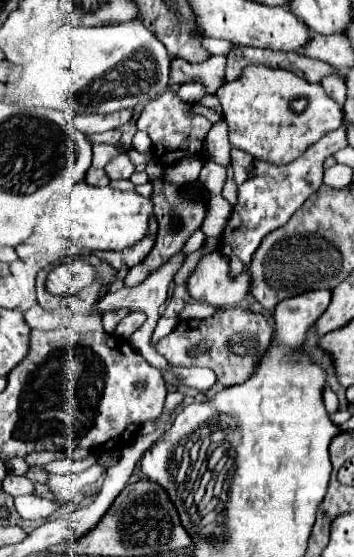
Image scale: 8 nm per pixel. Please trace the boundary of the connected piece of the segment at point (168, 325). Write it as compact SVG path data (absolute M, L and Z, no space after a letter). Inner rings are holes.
M161 317L159 323L157 323L157 327L155 327L155 331L153 331L153 343L157 343L161 337L169 335L169 333L175 329L175 325L177 325L175 319L165 319L165 317Z

